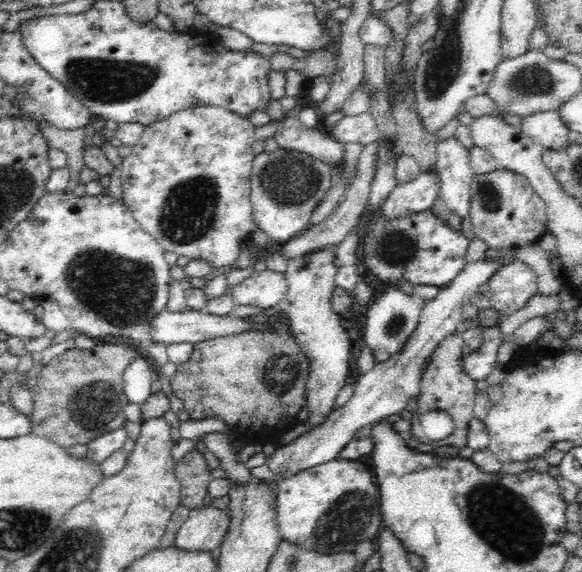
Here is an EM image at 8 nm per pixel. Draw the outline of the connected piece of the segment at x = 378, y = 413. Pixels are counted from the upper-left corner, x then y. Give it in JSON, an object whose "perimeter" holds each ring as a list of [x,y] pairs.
{"perimeter":[[[478,260],[468,262],[460,274],[422,307],[419,325],[407,338],[400,352],[394,353],[386,362],[378,362],[372,370],[360,375],[353,396],[342,406],[334,409],[318,428],[310,432],[297,433],[293,437],[278,438],[274,454],[266,460],[268,472],[274,474],[278,481],[294,476],[298,472],[327,464],[338,457],[341,450],[354,440],[354,434],[364,426],[374,425],[383,419],[400,413],[407,408],[408,402],[417,398],[420,391],[420,380],[423,375],[423,365],[434,349],[446,336],[456,332],[462,321],[463,304],[478,293],[478,287],[486,284],[490,277],[504,264],[499,260]]]}

